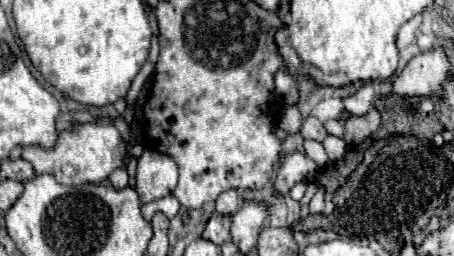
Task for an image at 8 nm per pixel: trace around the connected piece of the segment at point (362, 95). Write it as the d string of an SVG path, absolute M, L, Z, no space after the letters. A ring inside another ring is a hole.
M364 84L360 90L350 94L348 98L342 98L342 104L352 116L364 116L370 110L370 106L374 104L374 98L376 98L374 86L372 84Z

